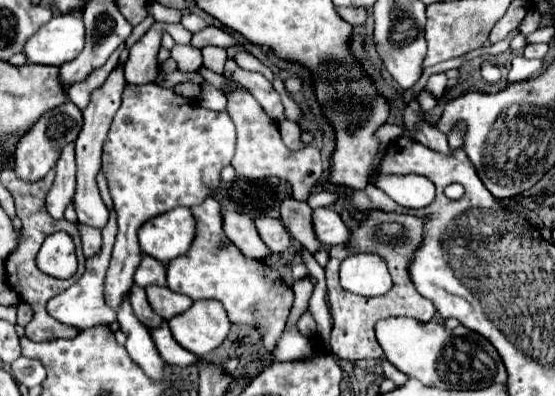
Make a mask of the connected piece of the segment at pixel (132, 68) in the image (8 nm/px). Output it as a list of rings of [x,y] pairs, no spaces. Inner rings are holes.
[[[156,21],[151,26],[151,30],[129,50],[129,58],[124,65],[124,76],[127,83],[141,85],[155,80],[159,72],[150,66],[158,65],[157,54],[165,32],[174,32],[174,40],[177,41],[177,44],[189,45],[192,39],[192,34],[181,23],[163,24]]]

